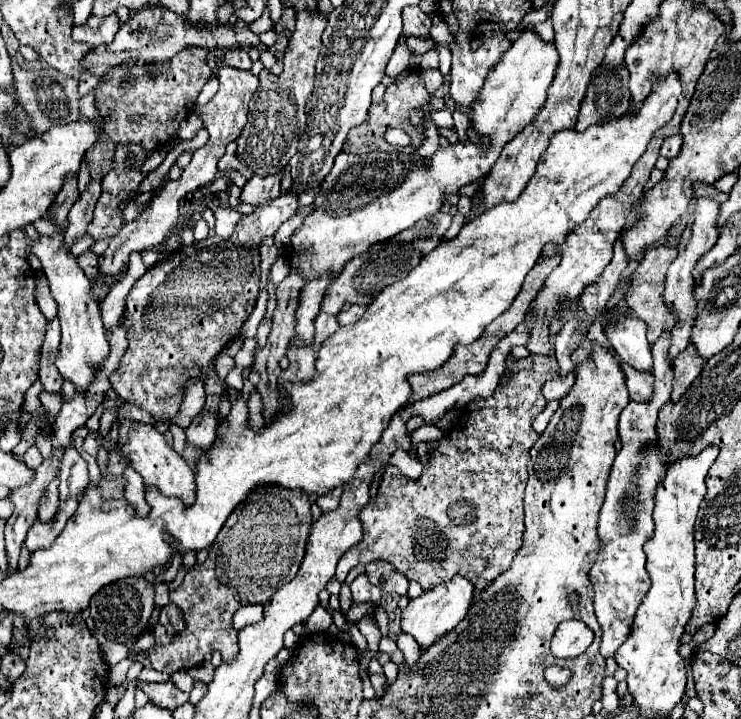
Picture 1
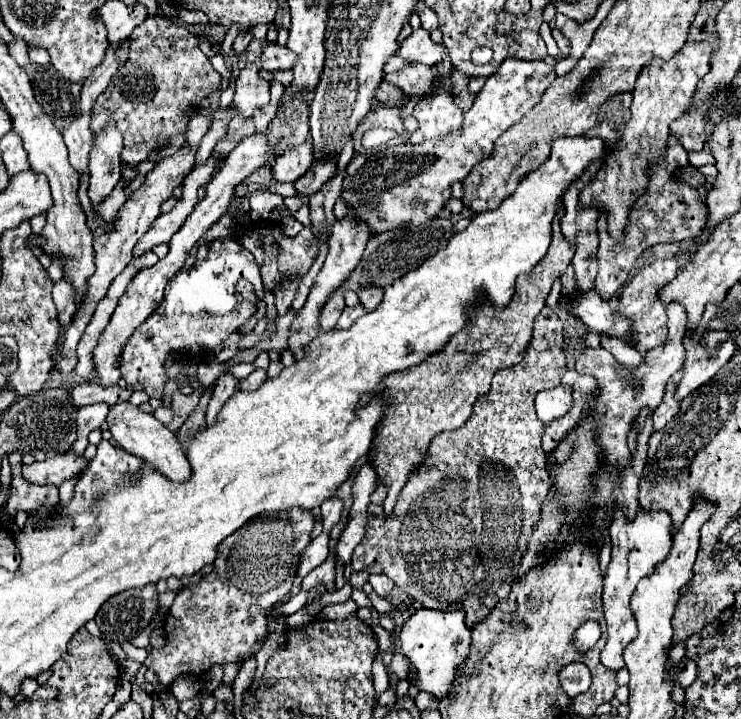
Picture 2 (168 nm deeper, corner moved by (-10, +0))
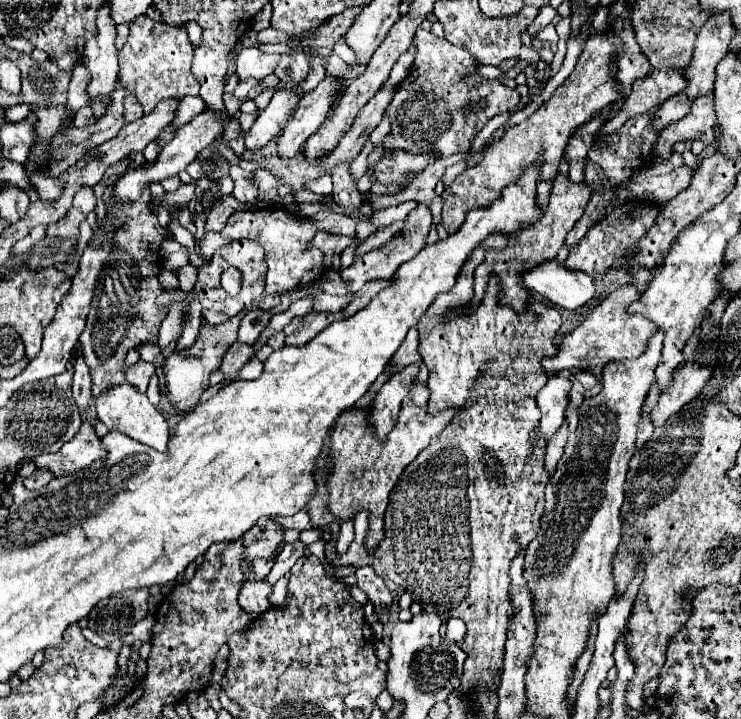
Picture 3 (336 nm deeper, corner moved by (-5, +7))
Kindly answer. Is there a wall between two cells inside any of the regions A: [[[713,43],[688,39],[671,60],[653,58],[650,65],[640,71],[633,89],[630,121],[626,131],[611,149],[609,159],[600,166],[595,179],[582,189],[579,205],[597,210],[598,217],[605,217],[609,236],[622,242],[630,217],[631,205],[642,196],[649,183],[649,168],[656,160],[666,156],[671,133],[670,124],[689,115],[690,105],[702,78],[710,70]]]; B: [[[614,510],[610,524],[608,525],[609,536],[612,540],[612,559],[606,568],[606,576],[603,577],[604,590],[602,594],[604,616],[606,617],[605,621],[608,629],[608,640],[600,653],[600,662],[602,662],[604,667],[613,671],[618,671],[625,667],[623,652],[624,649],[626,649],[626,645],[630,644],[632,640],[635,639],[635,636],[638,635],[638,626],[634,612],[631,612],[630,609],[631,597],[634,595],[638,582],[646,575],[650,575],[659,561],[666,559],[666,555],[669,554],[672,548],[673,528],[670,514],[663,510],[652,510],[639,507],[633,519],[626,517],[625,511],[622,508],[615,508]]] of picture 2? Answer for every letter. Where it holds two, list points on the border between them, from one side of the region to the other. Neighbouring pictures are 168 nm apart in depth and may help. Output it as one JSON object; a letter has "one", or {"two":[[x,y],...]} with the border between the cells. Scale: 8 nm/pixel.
{"A":"one","B":"one"}

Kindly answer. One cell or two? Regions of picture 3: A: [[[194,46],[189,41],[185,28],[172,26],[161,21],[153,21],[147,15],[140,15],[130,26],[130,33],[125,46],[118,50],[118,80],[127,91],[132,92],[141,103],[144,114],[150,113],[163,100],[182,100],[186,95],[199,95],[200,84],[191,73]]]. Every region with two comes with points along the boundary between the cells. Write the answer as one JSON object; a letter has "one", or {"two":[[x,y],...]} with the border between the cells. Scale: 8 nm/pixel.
{"A":"one"}

